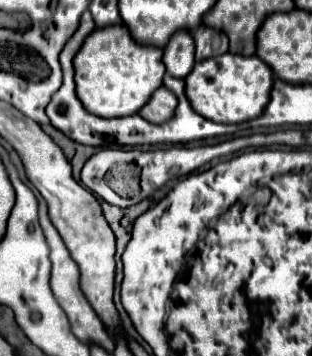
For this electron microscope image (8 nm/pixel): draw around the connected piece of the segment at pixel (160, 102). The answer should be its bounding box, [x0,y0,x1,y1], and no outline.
[138,86,178,124]

